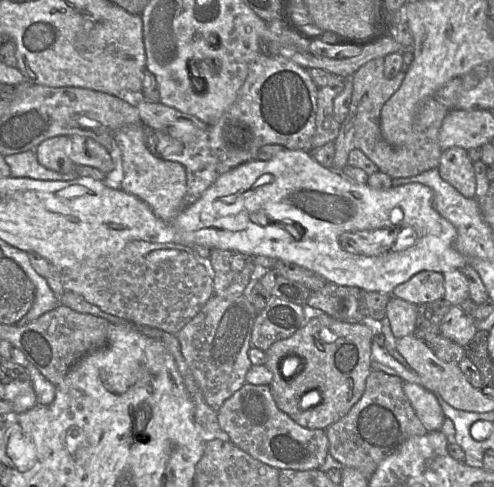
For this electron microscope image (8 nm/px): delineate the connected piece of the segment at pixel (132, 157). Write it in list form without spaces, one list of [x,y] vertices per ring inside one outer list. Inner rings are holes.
[[[135,124],[115,133],[124,171],[121,189],[144,201],[158,218],[170,221],[183,209],[183,198],[187,191],[186,171],[182,164],[161,159],[148,150],[145,129],[143,124]]]

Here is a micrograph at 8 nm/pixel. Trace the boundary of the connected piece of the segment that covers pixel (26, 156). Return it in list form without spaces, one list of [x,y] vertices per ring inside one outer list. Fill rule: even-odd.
[[[34,150],[4,156],[10,167],[11,177],[26,177],[37,180],[60,180],[70,181],[79,177],[74,171],[62,174],[42,166],[36,157]]]

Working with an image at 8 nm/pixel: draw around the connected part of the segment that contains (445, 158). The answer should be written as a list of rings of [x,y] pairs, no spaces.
[[[451,147],[443,150],[438,171],[441,178],[466,198],[475,198],[476,178],[467,150]]]

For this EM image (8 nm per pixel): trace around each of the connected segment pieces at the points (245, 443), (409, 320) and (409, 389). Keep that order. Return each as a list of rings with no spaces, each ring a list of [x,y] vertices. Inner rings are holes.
[[[245,383],[231,397],[224,401],[217,411],[218,423],[229,436],[229,441],[260,462],[279,470],[306,471],[319,469],[328,454],[328,438],[322,429],[305,428],[281,411],[273,398],[269,385]]]
[[[391,296],[386,306],[386,320],[395,338],[414,335],[417,306]]]
[[[403,382],[403,391],[427,431],[439,431],[445,416],[434,393],[419,384],[409,382]]]

